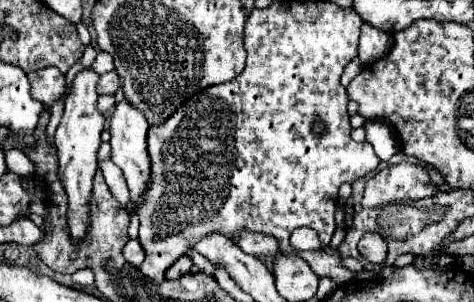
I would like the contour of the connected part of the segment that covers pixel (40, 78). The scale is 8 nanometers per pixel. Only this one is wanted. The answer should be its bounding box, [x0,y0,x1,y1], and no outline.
[27,68,65,108]

